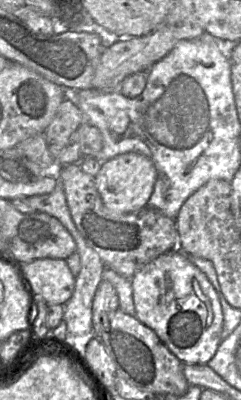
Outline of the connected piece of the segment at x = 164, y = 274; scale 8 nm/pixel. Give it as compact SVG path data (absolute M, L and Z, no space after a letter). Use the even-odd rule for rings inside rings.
M176 248L174 250L170 250L166 253L161 254L157 258L153 259L142 268L140 268L132 277L132 289L133 289L133 300L135 305L136 311L136 318L146 325L147 327L151 328L160 338L160 340L167 346L167 348L184 364L207 364L209 360L217 352L217 349L221 343L221 332L223 331L223 312L222 307L218 298L218 295L208 280L206 275L190 260L184 255L187 253L181 248Z

